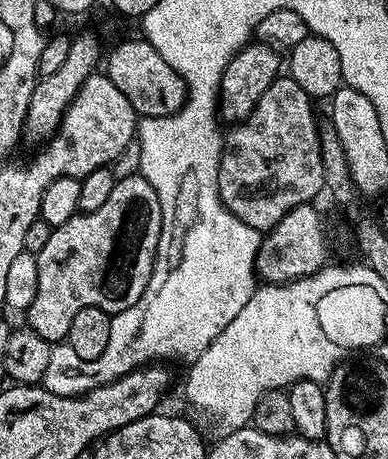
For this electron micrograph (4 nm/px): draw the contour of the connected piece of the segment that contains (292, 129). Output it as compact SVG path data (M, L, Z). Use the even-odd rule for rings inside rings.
M280 76L276 78L273 84L269 84L265 96L261 96L261 100L257 104L257 108L253 108L253 112L245 121L230 127L231 135L228 133L225 138L223 147L223 155L221 156L221 164L219 165L219 199L223 201L227 209L233 211L237 217L245 224L249 224L254 230L266 232L274 228L285 215L298 206L306 206L314 203L315 197L325 190L323 181L323 164L321 162L321 140L319 139L319 123L317 121L317 113L313 107L313 100L305 92L305 88L301 88L301 84L297 84L297 80L293 80L290 76Z

